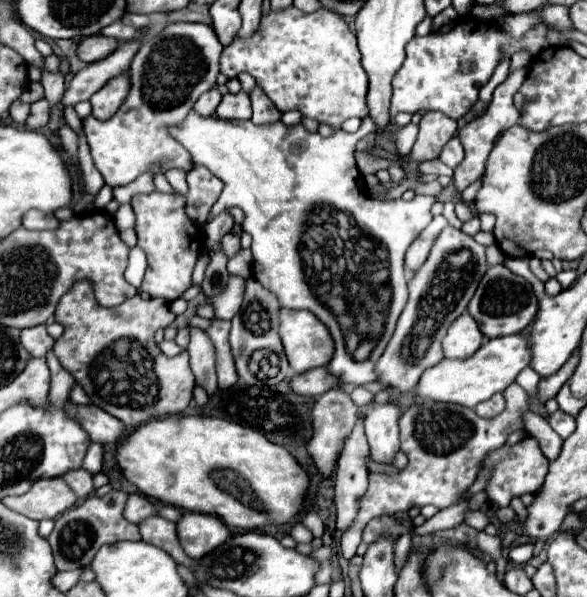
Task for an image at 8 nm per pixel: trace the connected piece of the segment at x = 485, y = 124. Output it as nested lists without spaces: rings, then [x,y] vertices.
[[[520,68],[520,70],[516,70],[514,74],[510,74],[510,76],[506,78],[506,82],[502,82],[502,84],[494,90],[494,98],[492,98],[490,106],[486,108],[486,112],[484,112],[482,116],[474,118],[472,122],[464,124],[464,126],[458,130],[458,138],[460,138],[460,142],[462,142],[462,146],[464,146],[464,152],[466,152],[462,164],[454,170],[454,184],[456,184],[456,190],[458,190],[458,192],[462,192],[466,186],[470,186],[474,180],[478,180],[478,178],[484,174],[486,158],[488,158],[488,154],[490,154],[494,142],[498,140],[498,136],[500,136],[504,130],[508,130],[510,126],[518,124],[520,114],[518,114],[518,110],[514,108],[514,102],[512,102],[512,100],[514,100],[514,94],[518,92],[520,84],[524,82],[524,78],[526,78],[526,68]]]

